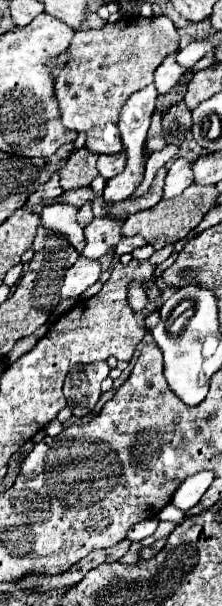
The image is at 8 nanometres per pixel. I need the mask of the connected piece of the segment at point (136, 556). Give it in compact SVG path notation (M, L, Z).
M132 542L129 551L119 560L119 562L124 564L135 564L141 559L141 548L142 545L140 542Z

